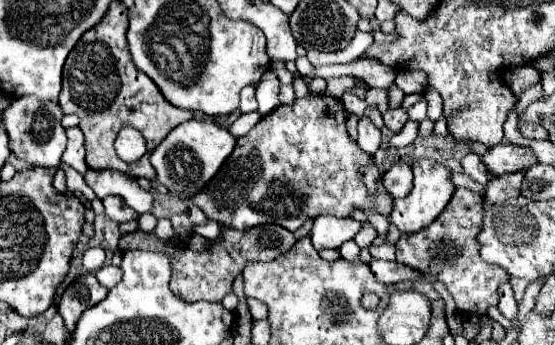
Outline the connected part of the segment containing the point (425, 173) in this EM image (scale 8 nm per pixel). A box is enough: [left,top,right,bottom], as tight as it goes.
[389,159,455,235]

